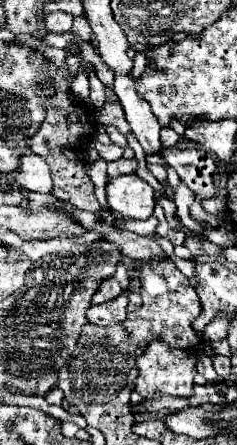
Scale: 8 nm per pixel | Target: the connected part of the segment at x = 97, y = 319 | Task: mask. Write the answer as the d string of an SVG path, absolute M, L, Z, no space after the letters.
M126 289L122 295L118 295L118 299L110 299L110 303L100 303L100 305L92 305L86 313L88 321L100 327L108 327L114 323L120 323L122 319L126 319L126 307L128 307L128 295L130 289Z

